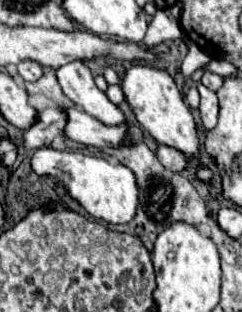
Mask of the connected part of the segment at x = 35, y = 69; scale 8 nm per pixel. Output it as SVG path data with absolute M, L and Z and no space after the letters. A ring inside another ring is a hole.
M31 60L19 62L19 64L17 64L17 70L19 70L21 78L27 80L27 82L35 82L35 80L39 80L41 74L43 74L43 68L41 68L37 62L31 62Z

